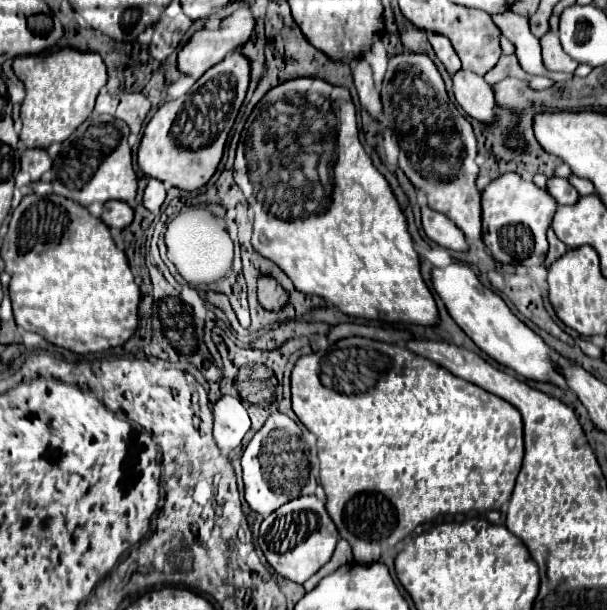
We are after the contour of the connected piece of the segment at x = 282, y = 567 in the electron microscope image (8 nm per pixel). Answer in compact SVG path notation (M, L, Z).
M315 494L295 498L283 504L279 510L269 514L261 522L259 546L267 558L267 562L279 572L283 578L303 584L309 580L323 564L329 562L337 544L337 528L325 510L325 502Z

